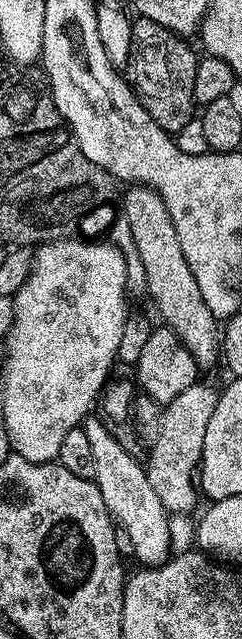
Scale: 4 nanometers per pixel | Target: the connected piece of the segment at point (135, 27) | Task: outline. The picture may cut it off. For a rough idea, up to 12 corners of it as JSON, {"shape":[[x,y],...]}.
{"shape":[[152,20],[131,25],[125,76],[153,122],[196,115],[200,57]]}

